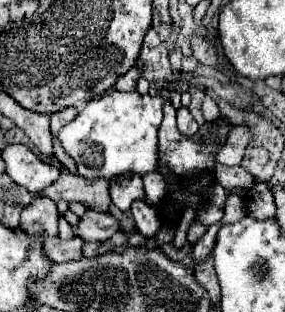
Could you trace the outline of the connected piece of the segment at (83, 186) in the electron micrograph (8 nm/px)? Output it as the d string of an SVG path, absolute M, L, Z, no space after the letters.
M62 169L62 175L58 177L58 181L52 183L50 187L46 187L46 191L42 195L54 199L56 203L60 199L64 199L68 203L78 201L94 211L108 211L112 205L110 181L106 181L102 177L86 179L82 175L72 175L66 169Z

